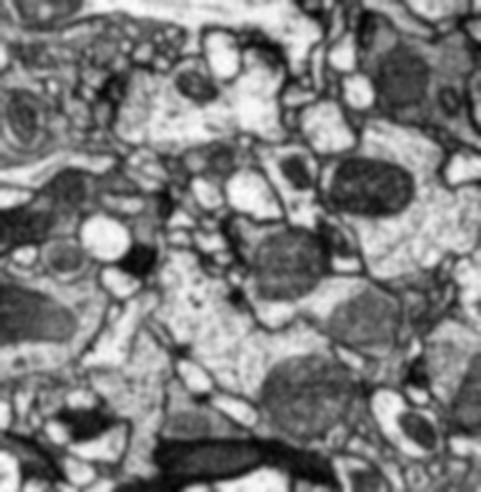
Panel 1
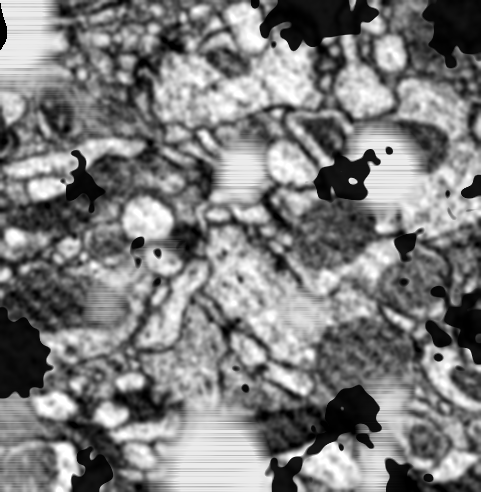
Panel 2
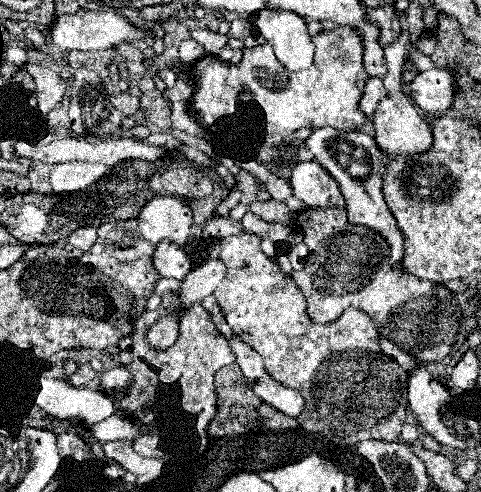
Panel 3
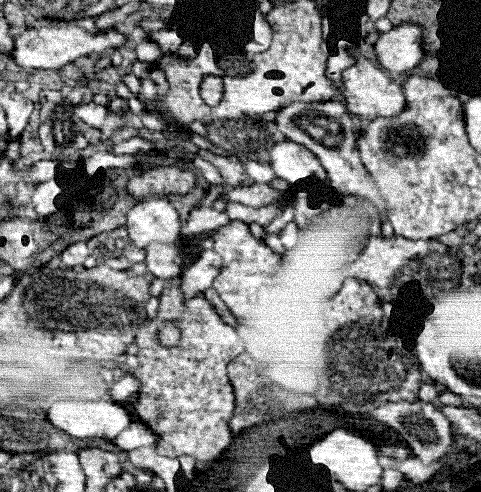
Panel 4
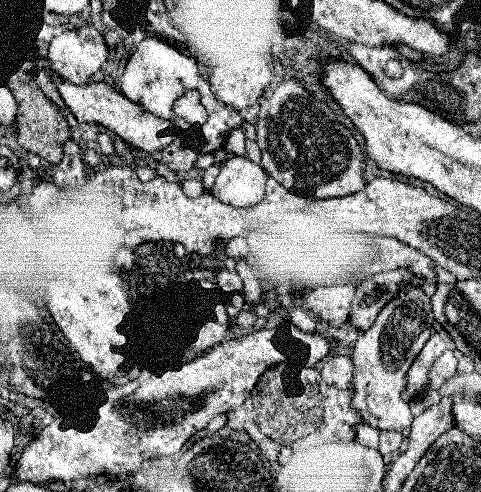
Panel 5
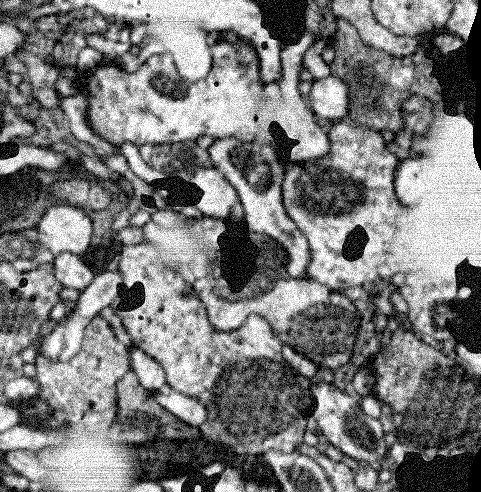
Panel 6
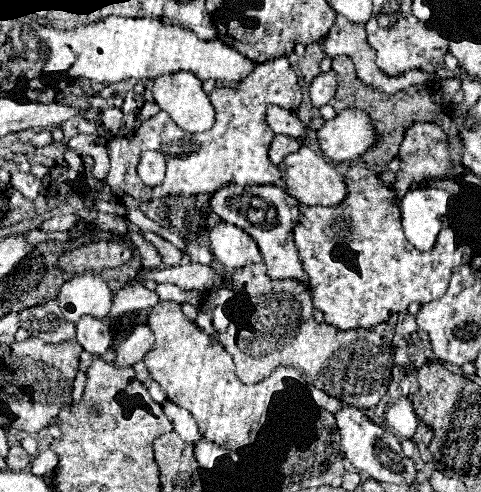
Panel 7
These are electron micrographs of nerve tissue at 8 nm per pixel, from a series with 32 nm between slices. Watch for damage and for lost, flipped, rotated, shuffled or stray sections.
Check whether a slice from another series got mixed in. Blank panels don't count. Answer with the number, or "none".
5

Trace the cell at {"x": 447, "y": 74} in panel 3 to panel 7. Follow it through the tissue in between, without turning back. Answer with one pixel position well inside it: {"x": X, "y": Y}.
{"x": 348, "y": 137}

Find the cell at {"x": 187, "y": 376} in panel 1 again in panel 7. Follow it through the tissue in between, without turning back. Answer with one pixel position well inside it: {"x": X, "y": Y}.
{"x": 184, "y": 425}

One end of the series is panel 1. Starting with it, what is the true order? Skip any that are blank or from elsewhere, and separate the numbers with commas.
1, 2, 6, 3, 4, 7

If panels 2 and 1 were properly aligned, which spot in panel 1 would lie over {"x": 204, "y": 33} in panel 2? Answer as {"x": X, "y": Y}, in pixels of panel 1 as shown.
{"x": 177, "y": 56}

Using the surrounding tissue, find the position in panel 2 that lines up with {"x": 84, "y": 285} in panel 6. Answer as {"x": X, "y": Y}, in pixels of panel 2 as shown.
{"x": 175, "y": 271}

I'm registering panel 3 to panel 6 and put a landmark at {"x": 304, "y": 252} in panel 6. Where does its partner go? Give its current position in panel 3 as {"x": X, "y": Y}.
{"x": 404, "y": 244}

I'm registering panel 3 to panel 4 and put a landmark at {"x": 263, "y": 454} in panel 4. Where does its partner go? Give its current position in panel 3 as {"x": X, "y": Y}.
{"x": 237, "y": 466}

